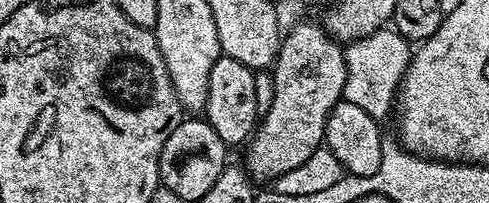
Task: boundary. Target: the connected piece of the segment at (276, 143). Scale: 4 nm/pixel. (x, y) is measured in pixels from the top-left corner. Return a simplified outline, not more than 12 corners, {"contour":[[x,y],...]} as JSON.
{"contour":[[318,20],[286,30],[274,98],[246,142],[256,182],[324,144],[344,46]]}

